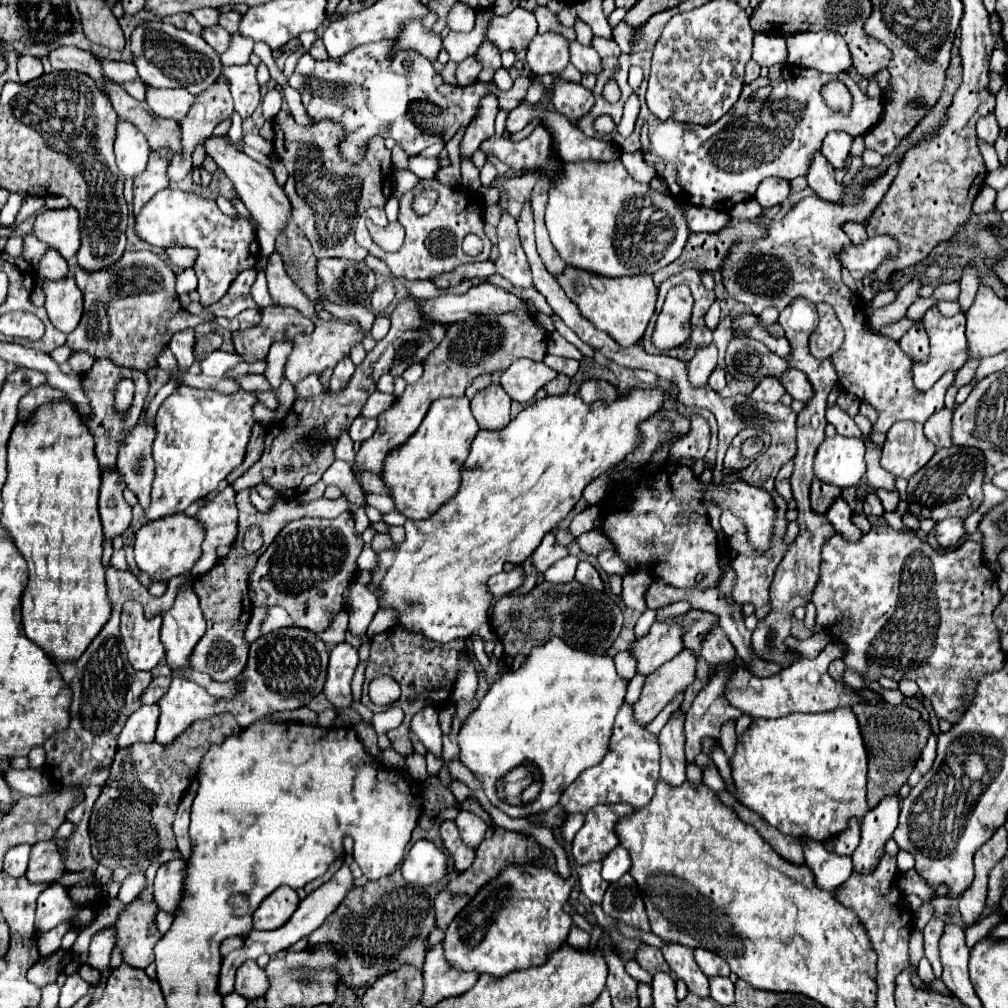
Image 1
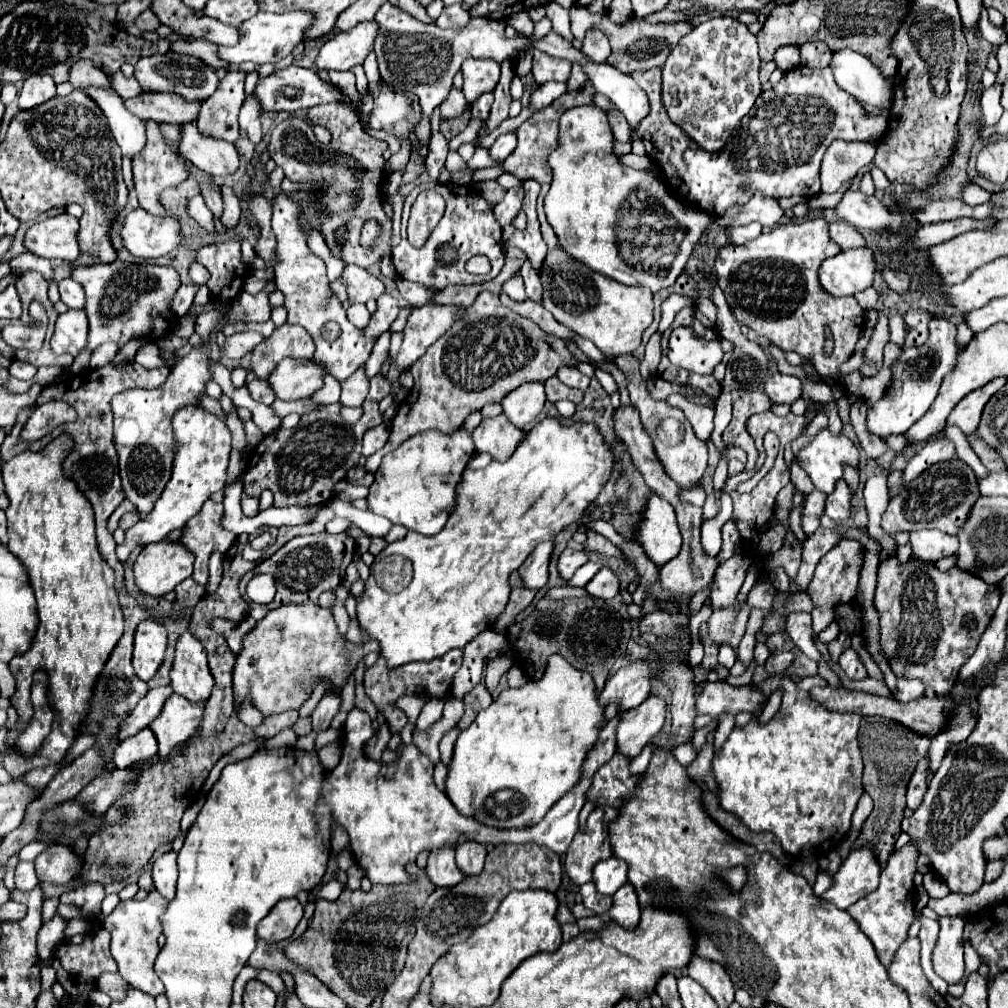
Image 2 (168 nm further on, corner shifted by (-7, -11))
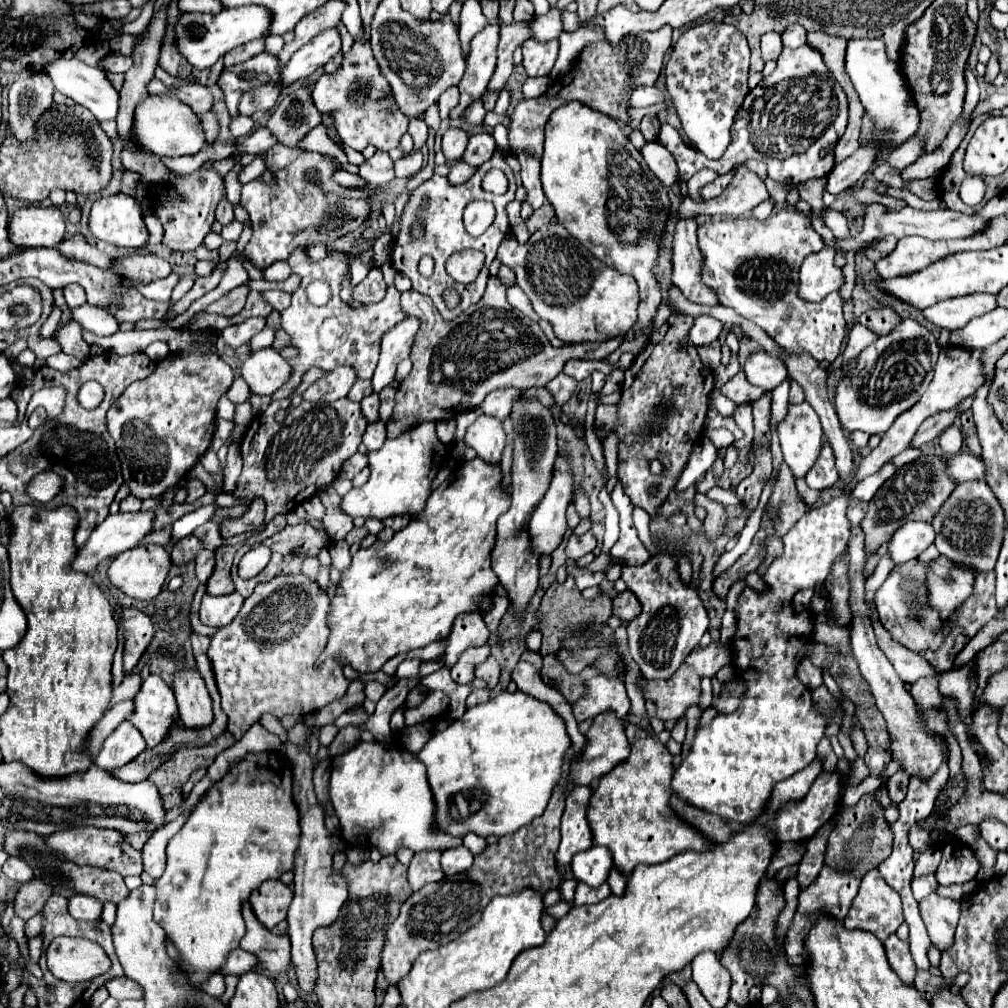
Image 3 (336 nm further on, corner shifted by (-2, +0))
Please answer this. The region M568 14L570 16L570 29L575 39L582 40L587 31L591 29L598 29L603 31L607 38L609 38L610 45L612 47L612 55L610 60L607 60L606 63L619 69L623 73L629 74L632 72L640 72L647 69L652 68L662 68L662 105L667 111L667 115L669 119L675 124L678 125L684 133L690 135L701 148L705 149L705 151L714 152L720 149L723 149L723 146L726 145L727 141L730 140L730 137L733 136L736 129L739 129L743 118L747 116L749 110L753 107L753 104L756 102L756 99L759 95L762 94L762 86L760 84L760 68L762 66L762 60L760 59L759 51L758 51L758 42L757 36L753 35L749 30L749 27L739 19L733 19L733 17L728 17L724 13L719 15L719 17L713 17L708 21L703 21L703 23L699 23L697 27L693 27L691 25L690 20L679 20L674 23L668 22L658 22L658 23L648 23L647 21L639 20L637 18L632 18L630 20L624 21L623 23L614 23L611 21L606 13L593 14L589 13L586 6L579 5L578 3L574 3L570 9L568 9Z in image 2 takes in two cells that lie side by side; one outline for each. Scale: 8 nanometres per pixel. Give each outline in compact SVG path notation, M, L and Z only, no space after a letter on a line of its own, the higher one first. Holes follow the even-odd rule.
M576 2L568 9L568 14L570 16L570 29L575 39L582 40L586 32L591 29L601 30L607 35L612 47L612 55L606 63L626 74L652 68L662 68L673 47L693 29L690 20L679 20L674 23L648 23L632 18L623 23L614 23L606 13L589 13L586 6L579 5Z
M724 13L683 36L662 65L662 105L669 119L705 151L723 149L762 94L757 36Z

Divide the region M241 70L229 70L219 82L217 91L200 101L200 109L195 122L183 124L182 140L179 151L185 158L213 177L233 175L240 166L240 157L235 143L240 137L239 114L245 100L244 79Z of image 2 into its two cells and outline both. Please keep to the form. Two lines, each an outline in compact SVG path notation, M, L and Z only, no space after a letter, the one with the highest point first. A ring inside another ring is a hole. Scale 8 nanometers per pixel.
M229 70L219 82L217 91L200 101L195 126L205 137L227 140L235 144L240 137L239 114L245 100L244 79L241 70Z
M195 122L183 124L179 151L196 167L213 177L233 175L240 166L235 144L201 135Z

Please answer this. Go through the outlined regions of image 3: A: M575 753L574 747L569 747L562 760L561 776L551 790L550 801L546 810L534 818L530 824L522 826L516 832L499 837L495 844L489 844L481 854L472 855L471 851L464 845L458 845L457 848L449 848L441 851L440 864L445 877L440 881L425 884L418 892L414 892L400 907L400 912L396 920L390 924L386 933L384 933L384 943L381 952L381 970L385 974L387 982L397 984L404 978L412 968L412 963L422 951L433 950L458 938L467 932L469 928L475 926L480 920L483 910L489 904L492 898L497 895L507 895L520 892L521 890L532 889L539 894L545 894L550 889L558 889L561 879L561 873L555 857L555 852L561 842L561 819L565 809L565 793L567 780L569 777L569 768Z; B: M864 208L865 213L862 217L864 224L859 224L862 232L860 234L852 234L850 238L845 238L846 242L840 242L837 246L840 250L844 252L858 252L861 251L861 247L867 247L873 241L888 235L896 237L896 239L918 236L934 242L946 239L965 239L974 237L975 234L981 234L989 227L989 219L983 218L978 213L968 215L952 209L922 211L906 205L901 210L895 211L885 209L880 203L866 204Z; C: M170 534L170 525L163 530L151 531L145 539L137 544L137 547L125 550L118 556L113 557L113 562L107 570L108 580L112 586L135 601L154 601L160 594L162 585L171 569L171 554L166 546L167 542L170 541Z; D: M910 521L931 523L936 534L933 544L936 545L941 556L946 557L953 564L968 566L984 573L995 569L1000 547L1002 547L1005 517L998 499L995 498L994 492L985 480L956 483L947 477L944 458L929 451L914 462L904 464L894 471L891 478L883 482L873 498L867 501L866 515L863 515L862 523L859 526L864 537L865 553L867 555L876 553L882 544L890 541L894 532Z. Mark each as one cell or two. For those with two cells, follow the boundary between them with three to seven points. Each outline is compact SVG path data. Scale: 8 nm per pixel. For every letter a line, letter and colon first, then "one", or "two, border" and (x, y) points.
A: two, border (474, 856), (468, 869), (445, 876)
B: one
C: two, border (137, 546), (148, 542), (160, 543), (165, 546)
D: two, border (957, 483), (930, 518), (931, 522)

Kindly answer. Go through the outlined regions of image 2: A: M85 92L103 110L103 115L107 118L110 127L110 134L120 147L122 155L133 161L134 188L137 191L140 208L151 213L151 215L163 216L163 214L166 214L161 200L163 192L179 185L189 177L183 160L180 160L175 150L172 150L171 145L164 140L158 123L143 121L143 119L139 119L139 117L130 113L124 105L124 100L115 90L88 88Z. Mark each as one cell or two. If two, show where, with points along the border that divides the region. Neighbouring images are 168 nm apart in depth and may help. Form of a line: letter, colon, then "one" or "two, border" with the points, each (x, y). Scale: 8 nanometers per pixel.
A: two, border (146, 122), (146, 141), (141, 153), (133, 162)

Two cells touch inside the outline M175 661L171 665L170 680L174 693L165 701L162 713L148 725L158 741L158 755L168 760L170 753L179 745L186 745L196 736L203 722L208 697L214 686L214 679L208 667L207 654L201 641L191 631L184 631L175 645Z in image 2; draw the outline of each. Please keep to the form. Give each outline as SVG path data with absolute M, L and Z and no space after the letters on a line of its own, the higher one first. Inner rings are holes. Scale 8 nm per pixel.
M184 631L177 639L174 654L170 671L173 691L190 701L208 700L214 679L201 641L191 631Z
M173 693L165 701L162 713L148 725L158 741L158 755L168 760L179 745L196 736L203 722L207 700L190 701Z

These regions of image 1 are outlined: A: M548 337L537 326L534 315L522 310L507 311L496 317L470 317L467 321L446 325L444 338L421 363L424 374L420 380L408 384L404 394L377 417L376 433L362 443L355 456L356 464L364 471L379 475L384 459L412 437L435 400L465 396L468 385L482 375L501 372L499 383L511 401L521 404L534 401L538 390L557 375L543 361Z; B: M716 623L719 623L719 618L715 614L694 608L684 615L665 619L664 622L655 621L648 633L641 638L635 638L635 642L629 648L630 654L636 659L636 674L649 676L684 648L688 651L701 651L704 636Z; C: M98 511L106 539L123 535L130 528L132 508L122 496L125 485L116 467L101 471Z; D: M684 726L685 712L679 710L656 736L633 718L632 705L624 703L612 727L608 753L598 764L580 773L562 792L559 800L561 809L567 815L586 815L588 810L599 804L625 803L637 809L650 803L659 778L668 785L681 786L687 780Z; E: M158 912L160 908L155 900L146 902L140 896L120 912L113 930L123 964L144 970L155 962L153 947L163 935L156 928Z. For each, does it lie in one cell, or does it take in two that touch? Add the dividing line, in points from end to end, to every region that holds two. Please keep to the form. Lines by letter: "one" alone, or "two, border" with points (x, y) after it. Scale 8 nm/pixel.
A: two, border (542, 361), (520, 357), (503, 373)
B: two, border (664, 622), (674, 621), (681, 628), (680, 635), (684, 647)
C: one
D: two, border (657, 736), (659, 747), (658, 773), (660, 777)
E: one

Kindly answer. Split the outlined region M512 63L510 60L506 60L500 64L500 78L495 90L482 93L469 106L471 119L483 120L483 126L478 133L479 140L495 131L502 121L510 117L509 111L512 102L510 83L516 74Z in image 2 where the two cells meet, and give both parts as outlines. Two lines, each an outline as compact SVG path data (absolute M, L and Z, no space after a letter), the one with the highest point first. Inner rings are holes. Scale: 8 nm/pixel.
M506 60L500 64L500 78L494 90L494 100L487 119L483 120L483 126L479 130L478 139L483 139L492 131L499 127L502 121L509 116L512 95L510 93L510 83L514 73L513 62Z
M494 90L482 93L478 99L470 104L471 119L487 119L494 100Z

